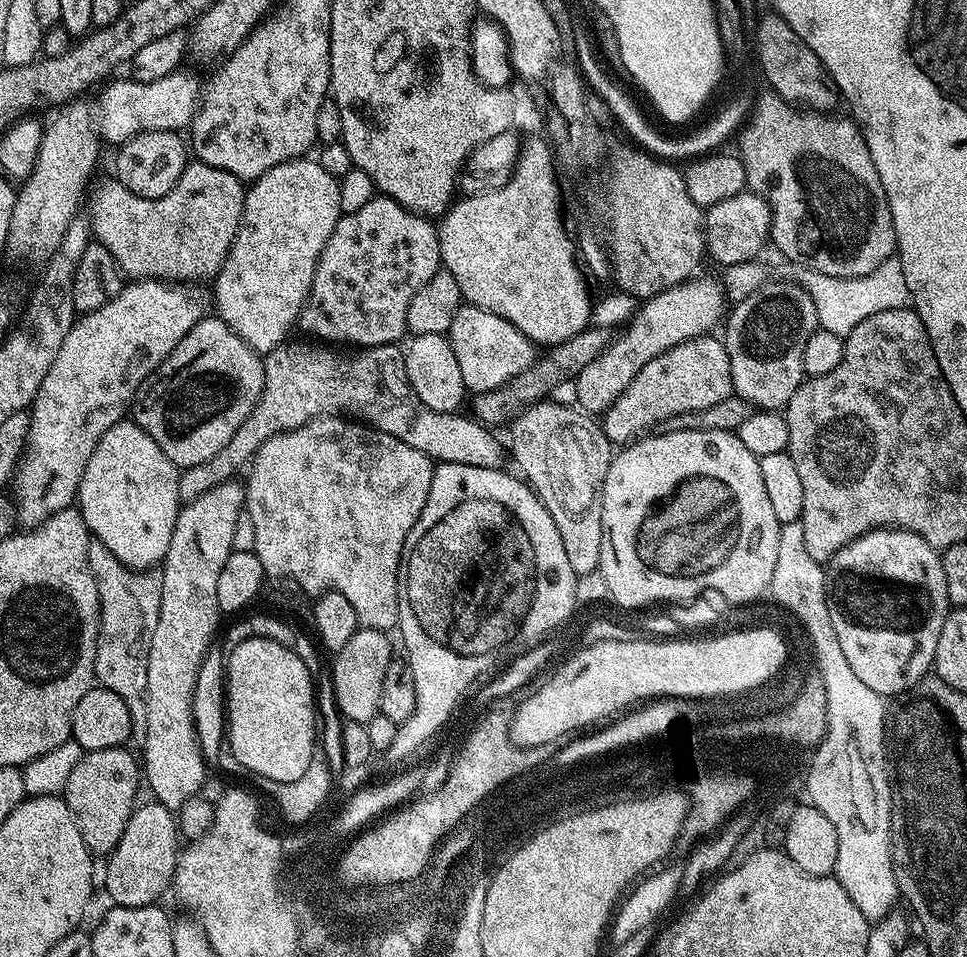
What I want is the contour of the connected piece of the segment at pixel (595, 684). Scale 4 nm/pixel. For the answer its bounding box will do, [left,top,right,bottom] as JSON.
[512,626,788,748]

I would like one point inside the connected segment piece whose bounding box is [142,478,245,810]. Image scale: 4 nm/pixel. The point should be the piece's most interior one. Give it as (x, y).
(173, 765)

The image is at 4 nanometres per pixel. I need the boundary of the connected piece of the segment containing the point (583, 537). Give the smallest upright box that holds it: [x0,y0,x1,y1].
[510,399,614,576]

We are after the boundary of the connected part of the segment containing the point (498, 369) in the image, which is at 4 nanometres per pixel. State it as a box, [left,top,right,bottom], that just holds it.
[446,302,538,394]

